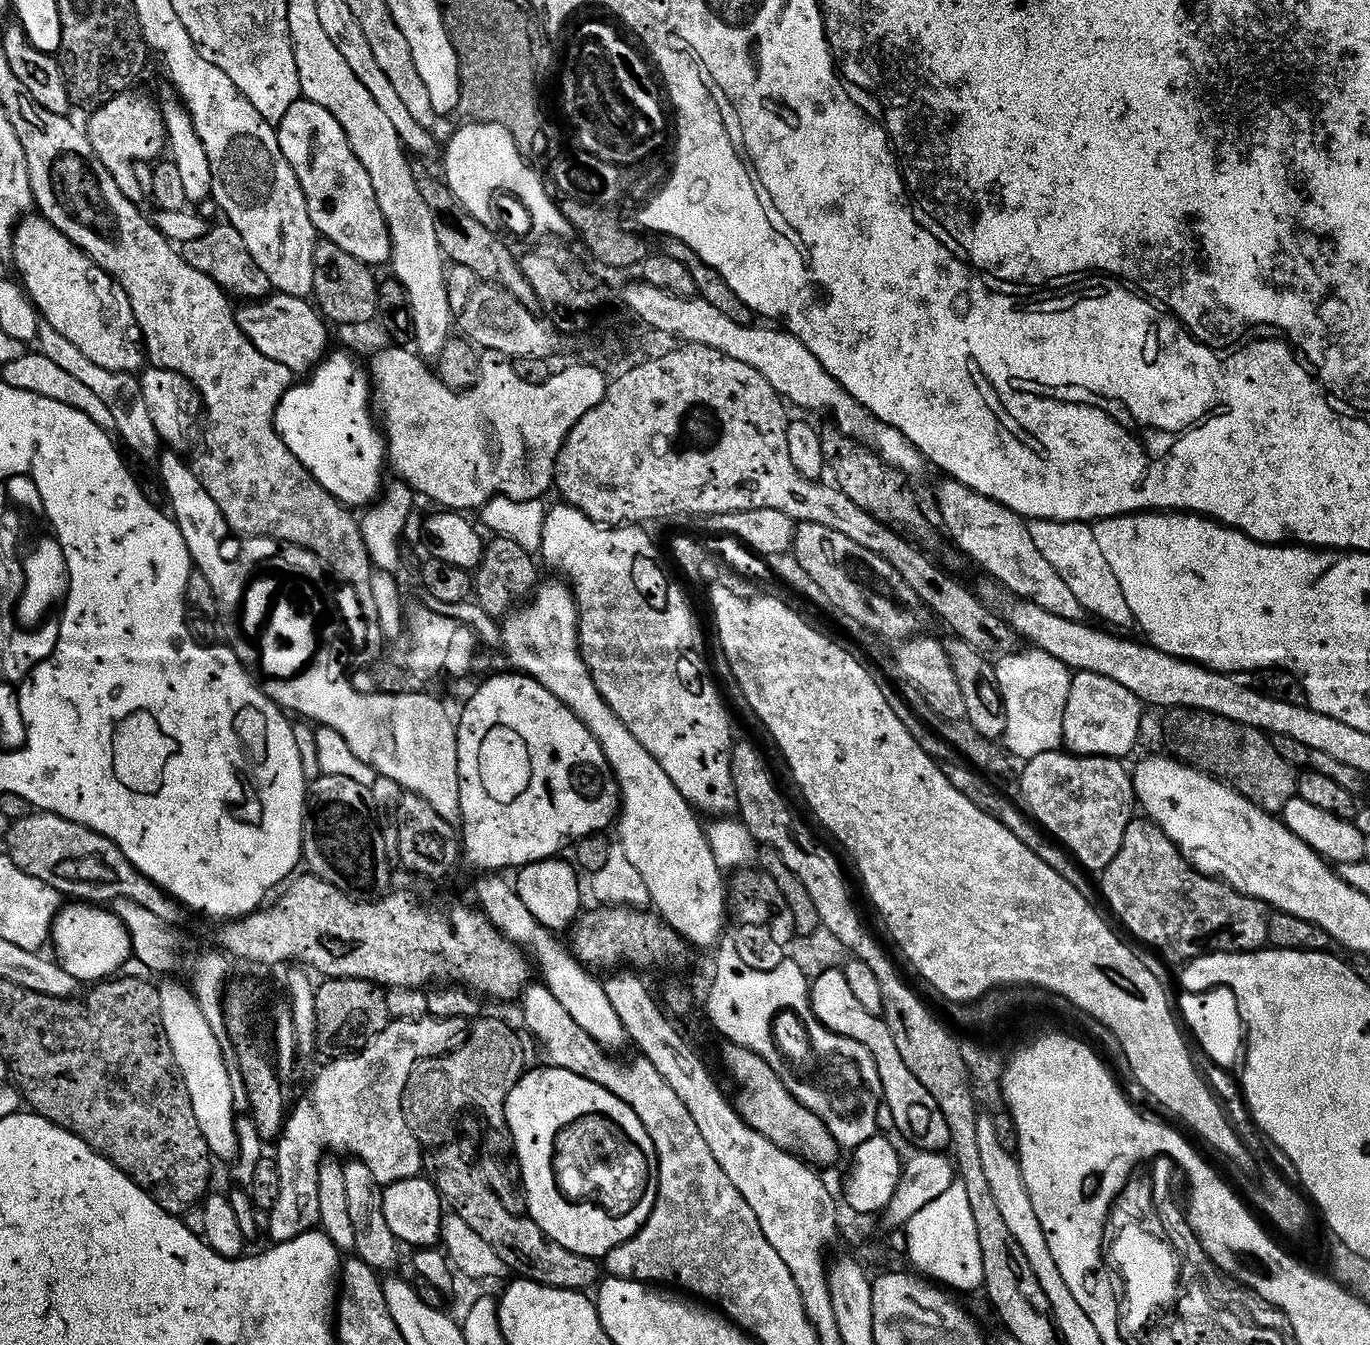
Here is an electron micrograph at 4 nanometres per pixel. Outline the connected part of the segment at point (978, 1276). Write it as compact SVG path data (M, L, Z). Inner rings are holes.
M954 1180L942 1194L912 1215L904 1226L904 1233L907 1259L910 1258L919 1273L966 1292L979 1291L983 1287L978 1234L975 1233L974 1218L967 1204L966 1188L959 1180Z

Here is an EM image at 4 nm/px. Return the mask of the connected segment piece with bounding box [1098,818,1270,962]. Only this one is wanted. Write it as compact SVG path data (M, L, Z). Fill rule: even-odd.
M1133 818L1126 826L1118 854L1114 854L1114 858L1110 858L1110 866L1099 873L1098 892L1099 888L1109 910L1141 940L1139 943L1169 961L1187 962L1201 952L1254 952L1268 944L1270 906L1266 901L1242 894L1223 880L1198 871L1178 851L1174 842L1166 838L1164 831L1147 818Z

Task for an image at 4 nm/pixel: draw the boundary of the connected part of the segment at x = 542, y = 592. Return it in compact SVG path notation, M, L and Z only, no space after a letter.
M563 579L537 583L530 598L499 621L500 644L513 669L534 679L558 698L594 734L620 787L620 810L614 829L630 863L646 882L651 907L664 917L689 945L711 949L720 940L726 916L726 876L716 865L705 825L686 798L666 778L666 770L630 734L602 698L580 653L576 599Z

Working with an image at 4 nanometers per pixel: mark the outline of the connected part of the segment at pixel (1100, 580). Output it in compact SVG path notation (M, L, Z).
M1036 519L1029 521L1028 529L1038 554L1042 554L1042 558L1046 558L1046 562L1050 562L1054 570L1058 570L1066 586L1073 591L1085 610L1101 616L1116 628L1133 625L1132 611L1126 603L1126 598L1123 597L1122 586L1119 585L1118 578L1114 577L1114 570L1107 565L1089 523Z

